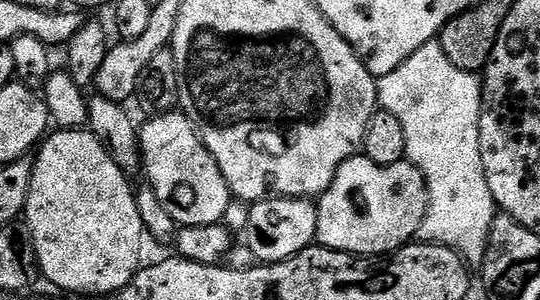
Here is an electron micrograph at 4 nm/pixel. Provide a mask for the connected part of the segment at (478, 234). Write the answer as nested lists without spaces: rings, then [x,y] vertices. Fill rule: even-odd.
[[[438,42],[414,50],[414,54],[398,66],[398,70],[379,77],[376,86],[379,107],[402,122],[402,130],[406,130],[406,159],[421,172],[428,187],[428,209],[426,218],[422,218],[419,239],[426,244],[441,244],[454,250],[469,266],[483,265],[490,230],[498,215],[490,186],[486,186],[482,150],[478,142],[483,89],[481,77],[475,72],[458,70],[458,66],[446,58]]]

